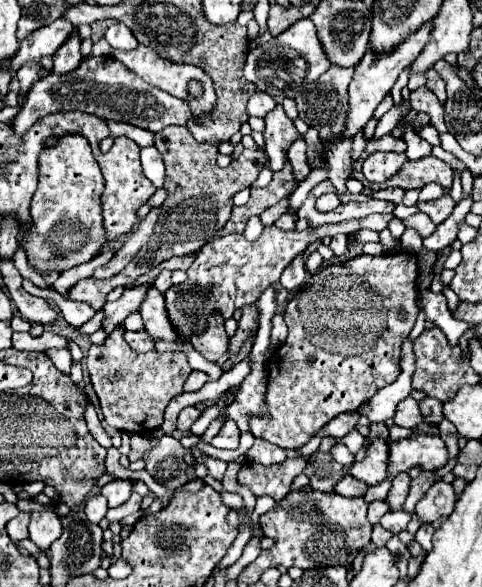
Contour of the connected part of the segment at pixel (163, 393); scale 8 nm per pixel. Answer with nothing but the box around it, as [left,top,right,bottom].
[87,330,191,434]

